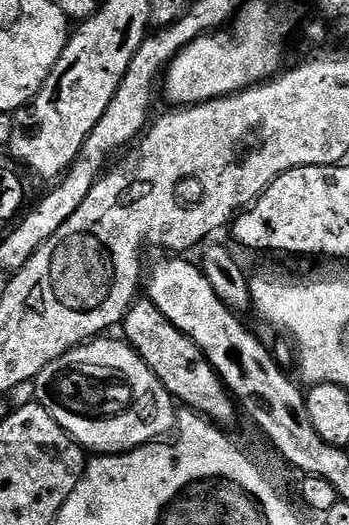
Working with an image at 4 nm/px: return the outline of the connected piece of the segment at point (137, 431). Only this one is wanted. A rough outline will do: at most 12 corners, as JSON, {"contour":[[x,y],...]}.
{"contour":[[120,338],[42,369],[36,402],[89,453],[172,436],[173,396]]}

